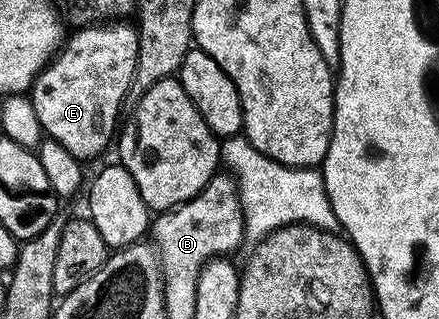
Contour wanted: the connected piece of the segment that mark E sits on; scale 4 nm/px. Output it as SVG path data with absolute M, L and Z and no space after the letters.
M109 20L104 24L89 24L93 26L85 26L74 34L72 31L66 37L61 49L54 54L52 62L33 81L31 99L42 131L48 137L59 140L59 144L63 144L63 148L67 148L67 152L71 152L71 156L76 158L82 160L97 158L108 146L110 149L114 141L115 131L122 117L121 101L129 94L129 85L133 82L135 64L139 56L137 27L130 23L128 26L125 22L128 21Z

